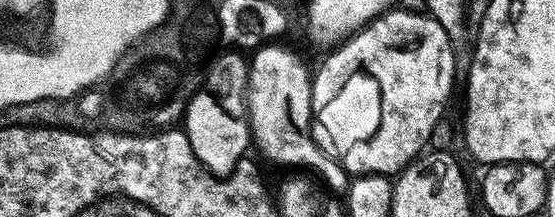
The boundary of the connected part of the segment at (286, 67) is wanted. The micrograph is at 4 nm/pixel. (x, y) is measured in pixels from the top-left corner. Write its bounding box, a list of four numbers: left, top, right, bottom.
[246,45,322,163]

